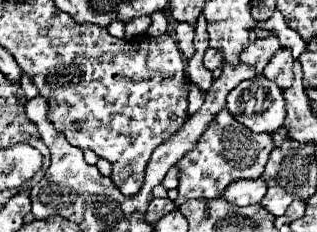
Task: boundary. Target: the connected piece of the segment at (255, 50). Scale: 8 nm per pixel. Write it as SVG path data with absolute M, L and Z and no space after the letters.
M275 35L267 37L267 39L257 39L241 53L241 63L253 67L257 75L263 75L265 65L271 61L271 57L273 57L273 53L277 53L277 49L279 49L279 41Z

